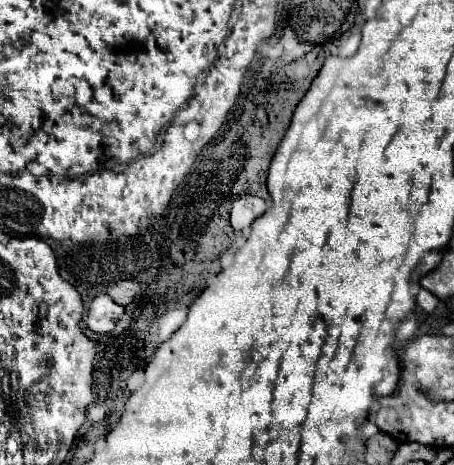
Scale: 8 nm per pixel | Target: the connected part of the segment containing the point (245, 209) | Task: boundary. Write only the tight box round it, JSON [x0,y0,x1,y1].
[230,196,266,230]

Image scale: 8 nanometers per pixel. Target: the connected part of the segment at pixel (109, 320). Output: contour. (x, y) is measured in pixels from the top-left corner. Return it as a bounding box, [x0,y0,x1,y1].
[84,294,124,334]

